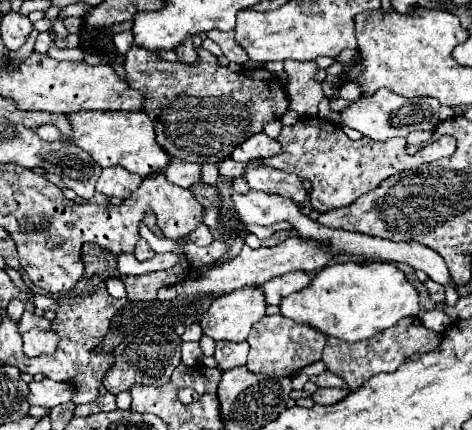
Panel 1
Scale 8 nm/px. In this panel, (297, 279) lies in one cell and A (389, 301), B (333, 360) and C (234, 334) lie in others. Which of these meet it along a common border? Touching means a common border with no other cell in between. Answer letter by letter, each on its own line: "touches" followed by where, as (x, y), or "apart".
A: touches (297, 291)
B: apart
C: touches (264, 294)

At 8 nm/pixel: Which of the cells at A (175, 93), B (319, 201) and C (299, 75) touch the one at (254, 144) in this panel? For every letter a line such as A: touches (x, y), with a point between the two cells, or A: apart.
A: touches (244, 141)
B: touches (277, 154)
C: apart

